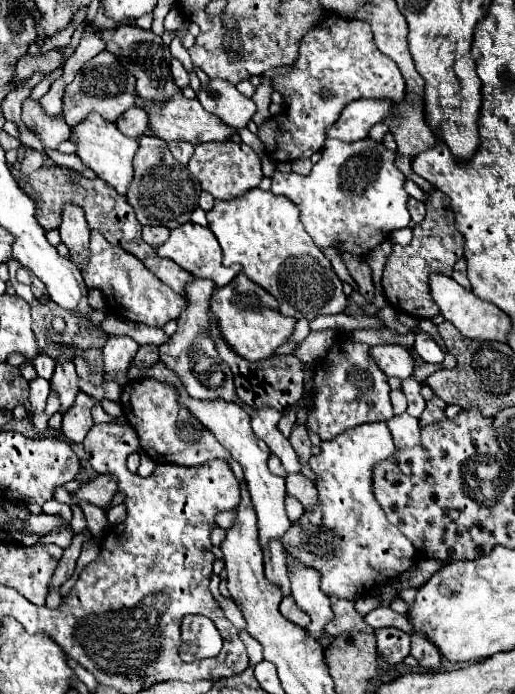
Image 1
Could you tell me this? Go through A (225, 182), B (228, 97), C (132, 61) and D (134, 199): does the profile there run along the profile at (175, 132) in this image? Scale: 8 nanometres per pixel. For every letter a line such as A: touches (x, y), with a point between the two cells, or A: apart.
A: touches (212, 141)
B: touches (215, 115)
C: touches (157, 103)
D: touches (161, 138)

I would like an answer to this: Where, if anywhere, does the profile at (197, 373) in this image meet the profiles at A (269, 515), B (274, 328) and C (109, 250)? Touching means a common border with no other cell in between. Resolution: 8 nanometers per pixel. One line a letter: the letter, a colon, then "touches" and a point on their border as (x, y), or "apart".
A: touches (185, 389)
B: touches (210, 298)
C: touches (183, 309)

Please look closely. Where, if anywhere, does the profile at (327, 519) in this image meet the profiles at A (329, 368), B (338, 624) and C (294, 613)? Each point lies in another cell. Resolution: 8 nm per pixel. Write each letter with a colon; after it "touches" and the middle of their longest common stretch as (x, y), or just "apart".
A: touches (355, 426)
B: touches (342, 597)
C: apart

